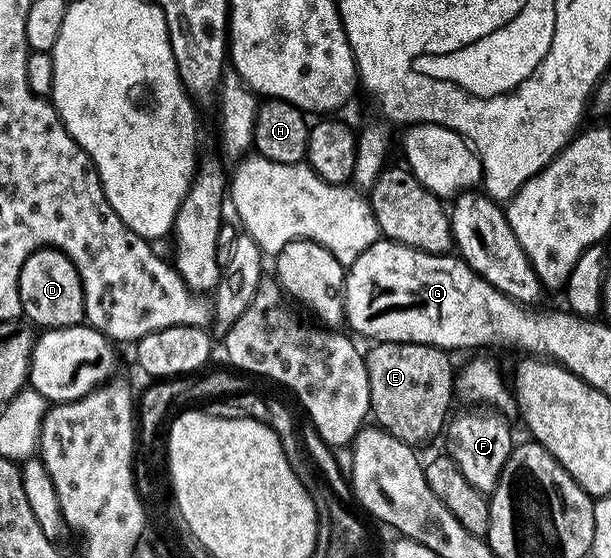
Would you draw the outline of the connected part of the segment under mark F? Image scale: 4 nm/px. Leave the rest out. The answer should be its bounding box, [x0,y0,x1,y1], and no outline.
[446,407,514,495]

